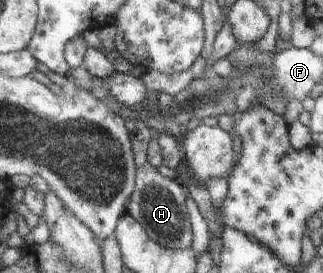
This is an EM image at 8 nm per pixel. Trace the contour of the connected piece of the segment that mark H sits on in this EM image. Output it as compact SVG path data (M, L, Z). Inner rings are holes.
M148 162L137 169L135 190L126 205L126 214L132 216L147 233L147 236L165 249L189 249L193 242L191 221L186 208L187 190L175 180L157 173L157 168Z

